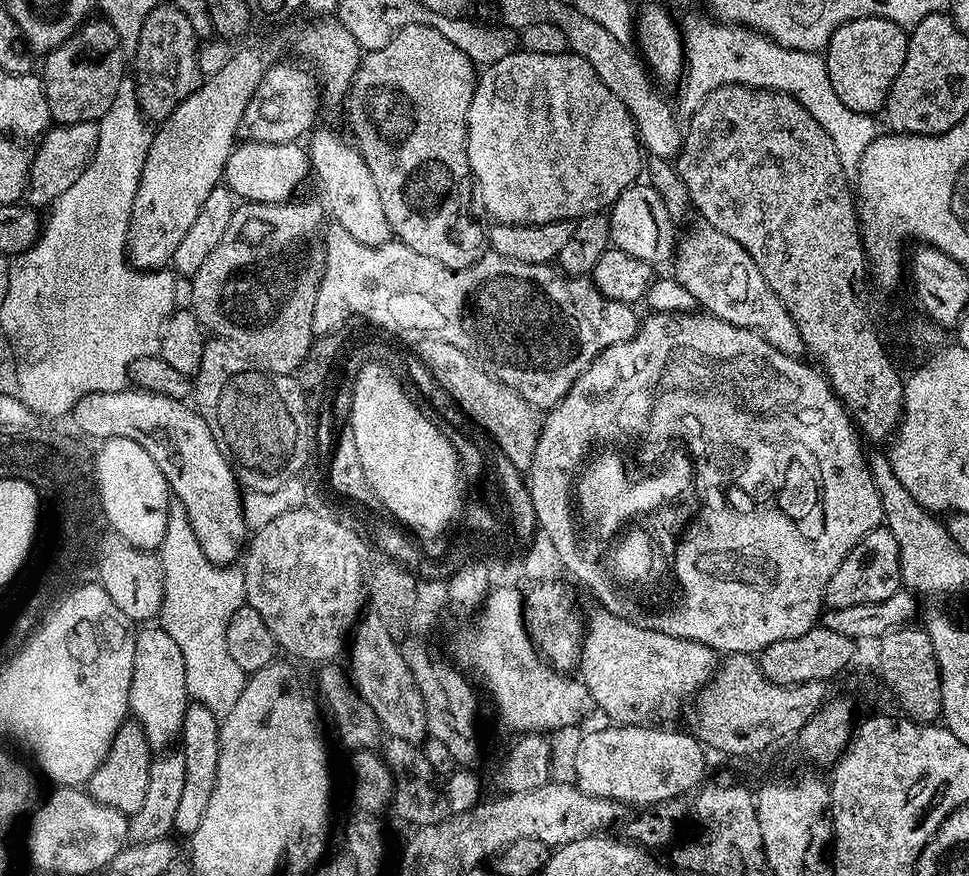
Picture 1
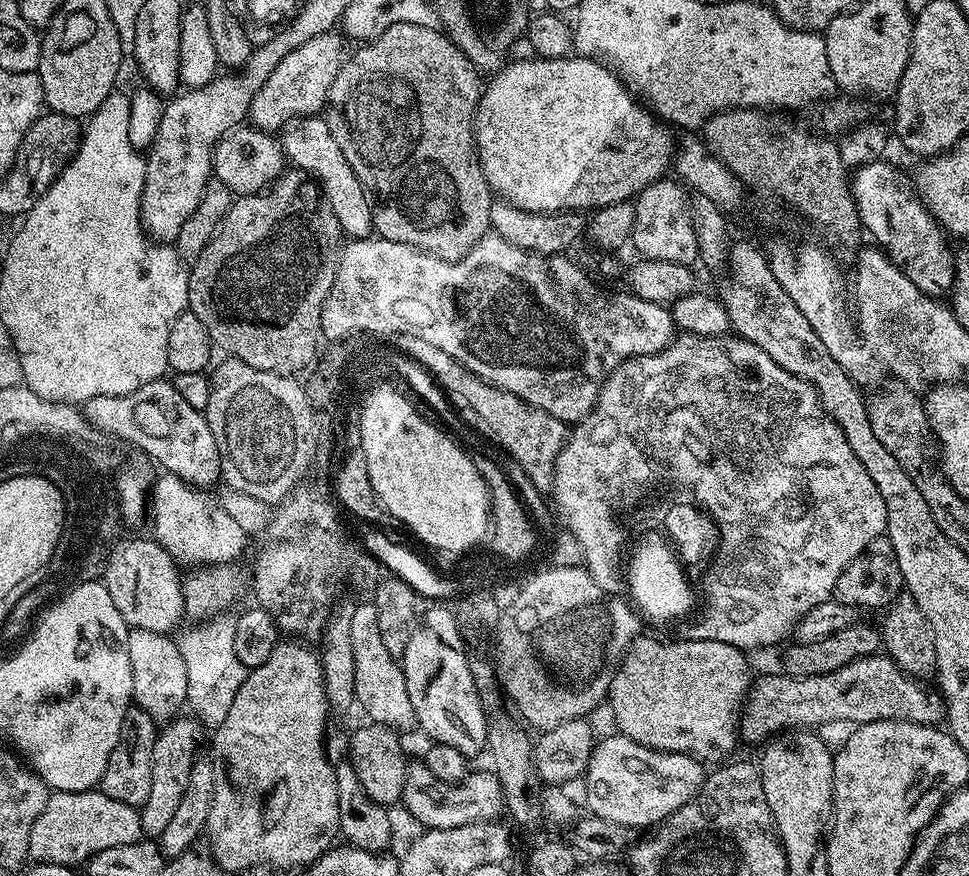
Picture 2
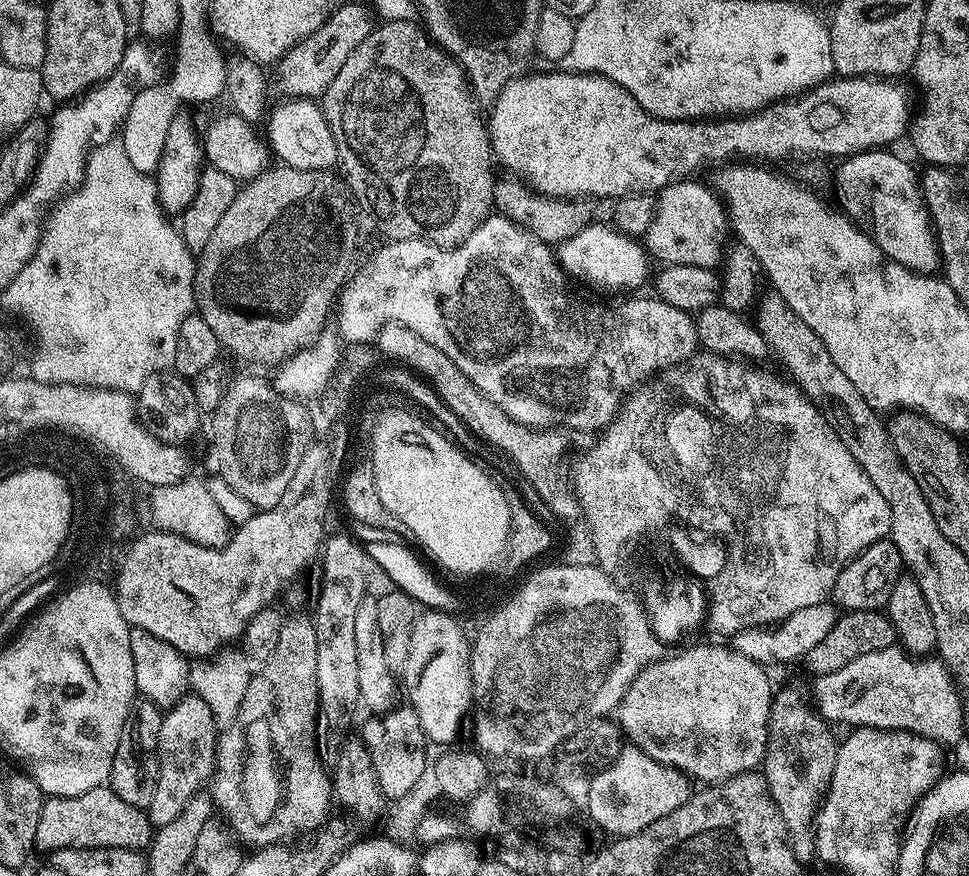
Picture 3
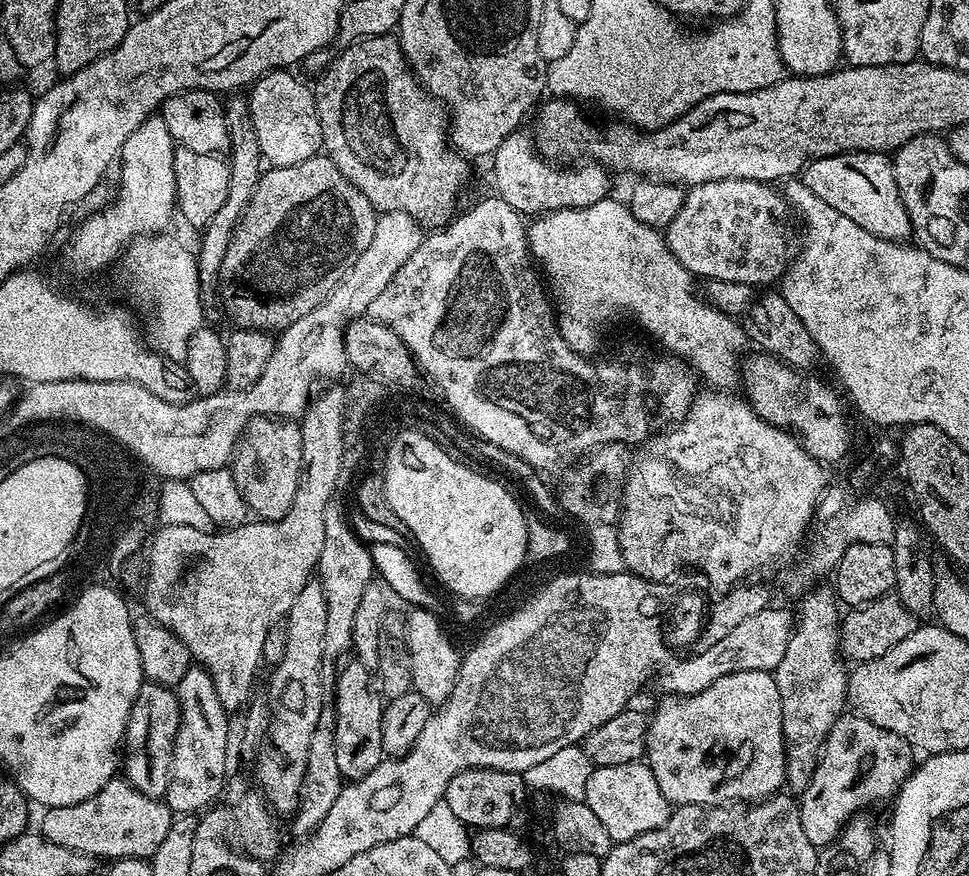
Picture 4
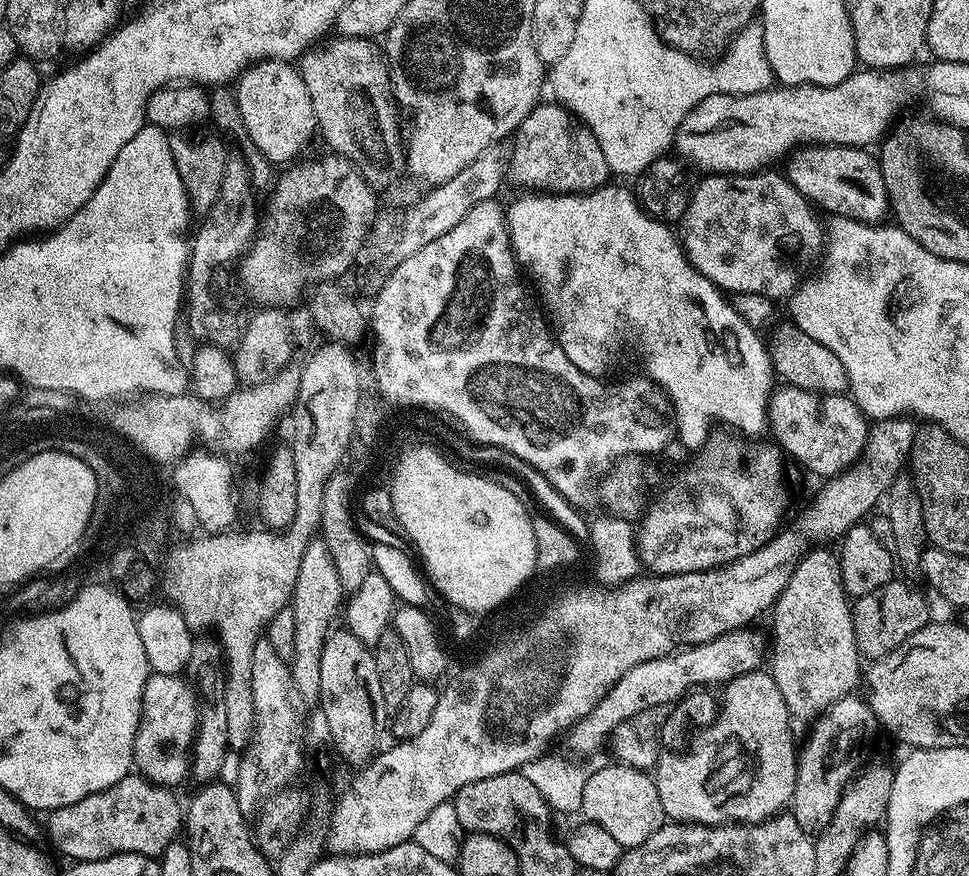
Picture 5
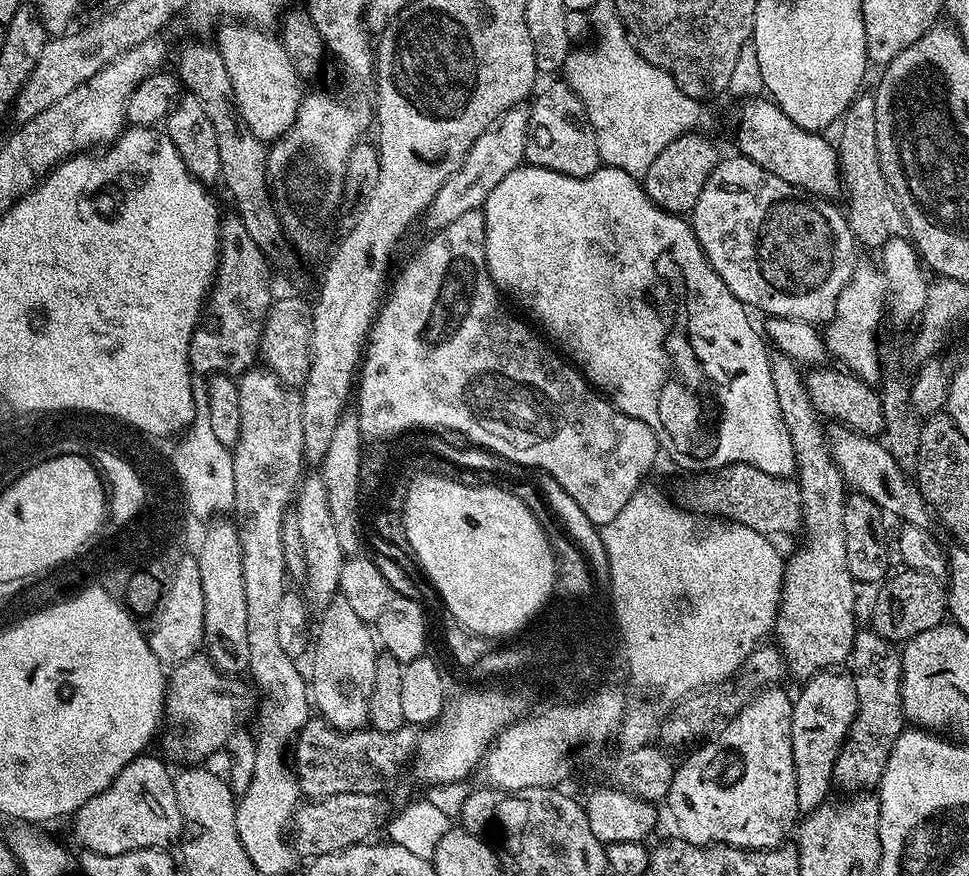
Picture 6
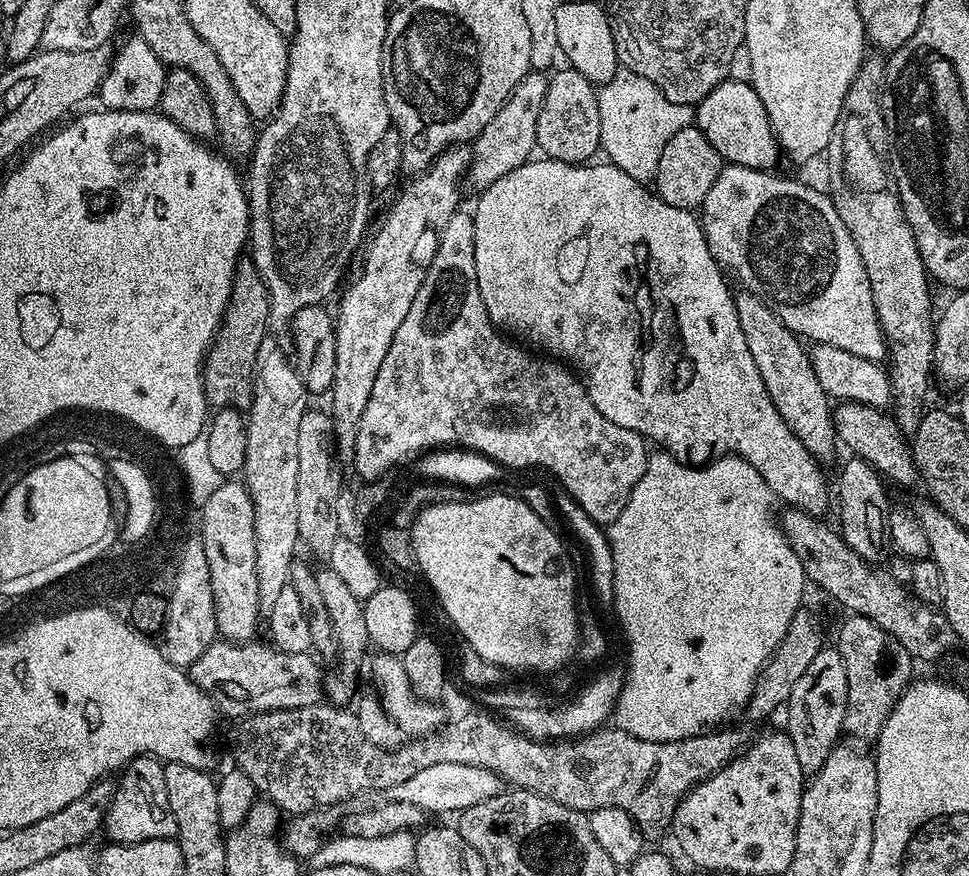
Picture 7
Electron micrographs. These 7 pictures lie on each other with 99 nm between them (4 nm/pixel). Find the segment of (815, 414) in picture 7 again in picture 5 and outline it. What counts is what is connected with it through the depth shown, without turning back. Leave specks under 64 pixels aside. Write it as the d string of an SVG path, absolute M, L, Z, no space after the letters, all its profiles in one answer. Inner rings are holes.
M816 546L811 550L805 551L804 557L798 562L798 566L794 570L794 574L790 574L790 582L786 582L786 590L782 590L782 594L776 599L774 607L771 609L772 616L772 665L770 671L774 682L778 682L778 690L782 694L782 699L786 701L788 707L788 715L793 721L805 720L811 721L818 716L829 705L840 700L844 696L851 696L857 691L856 687L862 684L862 657L860 655L860 647L856 641L854 634L854 618L852 617L853 601L850 599L846 589L842 574L840 573L840 561L835 551L827 552L824 546Z

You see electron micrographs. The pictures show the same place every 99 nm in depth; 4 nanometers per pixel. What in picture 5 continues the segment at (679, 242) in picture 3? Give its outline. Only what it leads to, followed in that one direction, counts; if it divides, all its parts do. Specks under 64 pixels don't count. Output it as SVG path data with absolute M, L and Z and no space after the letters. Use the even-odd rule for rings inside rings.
M764 170L753 172L751 174L708 174L703 178L704 181L697 183L692 189L692 197L688 203L688 209L684 215L682 223L679 225L678 232L682 237L684 253L688 256L688 261L692 263L703 276L710 278L717 288L728 294L762 294L768 296L773 302L780 302L780 299L791 297L802 284L804 284L807 273L815 266L821 263L822 257L826 252L826 224L820 221L821 213L817 211L811 200L808 200L803 194L791 184L787 175L780 176L773 170Z

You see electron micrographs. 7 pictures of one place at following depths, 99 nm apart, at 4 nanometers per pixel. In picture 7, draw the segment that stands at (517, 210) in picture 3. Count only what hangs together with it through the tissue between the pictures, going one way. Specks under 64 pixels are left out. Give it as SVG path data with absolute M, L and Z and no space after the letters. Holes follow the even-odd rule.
M571 66L563 67L557 67L548 81L546 98L538 114L536 147L549 160L585 165L595 157L595 152L601 151L597 89Z

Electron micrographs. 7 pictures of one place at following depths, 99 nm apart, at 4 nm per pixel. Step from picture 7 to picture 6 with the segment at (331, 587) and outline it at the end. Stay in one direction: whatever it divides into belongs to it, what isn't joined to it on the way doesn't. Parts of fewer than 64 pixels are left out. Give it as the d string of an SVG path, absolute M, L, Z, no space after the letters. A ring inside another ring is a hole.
M342 598L332 600L319 613L320 625L314 628L314 643L310 648L310 700L322 719L340 732L350 732L368 724L368 699L374 690L374 666L378 655L378 640L369 621L358 618L350 602Z

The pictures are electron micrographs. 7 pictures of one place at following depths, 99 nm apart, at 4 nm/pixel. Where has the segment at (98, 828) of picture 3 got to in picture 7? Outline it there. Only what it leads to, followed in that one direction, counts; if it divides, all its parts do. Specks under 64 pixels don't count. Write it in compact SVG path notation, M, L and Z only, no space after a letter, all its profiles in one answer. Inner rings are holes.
M138 756L135 760L132 761L131 764L127 765L127 767L123 769L122 775L124 775L124 777L122 777L121 780L118 780L118 783L116 784L116 793L114 794L114 798L110 802L108 813L106 814L106 818L104 819L104 826L102 829L103 835L108 835L109 837L107 839L114 844L137 844L138 842L146 842L147 840L166 840L175 837L177 835L178 829L176 823L174 822L174 814L170 810L170 798L166 794L164 764L151 756Z

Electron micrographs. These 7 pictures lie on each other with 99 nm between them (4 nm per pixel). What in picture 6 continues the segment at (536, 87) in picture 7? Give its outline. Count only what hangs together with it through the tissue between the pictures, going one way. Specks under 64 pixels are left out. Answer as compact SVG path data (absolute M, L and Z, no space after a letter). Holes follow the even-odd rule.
M514 107L476 139L462 166L458 166L458 170L444 183L442 190L438 190L427 209L426 220L428 216L428 224L432 230L450 226L450 222L462 218L466 210L483 209L490 190L494 190L494 186L498 186L498 182L502 182L502 178L506 178L510 170L525 163L524 151L531 117L531 111L527 107Z

